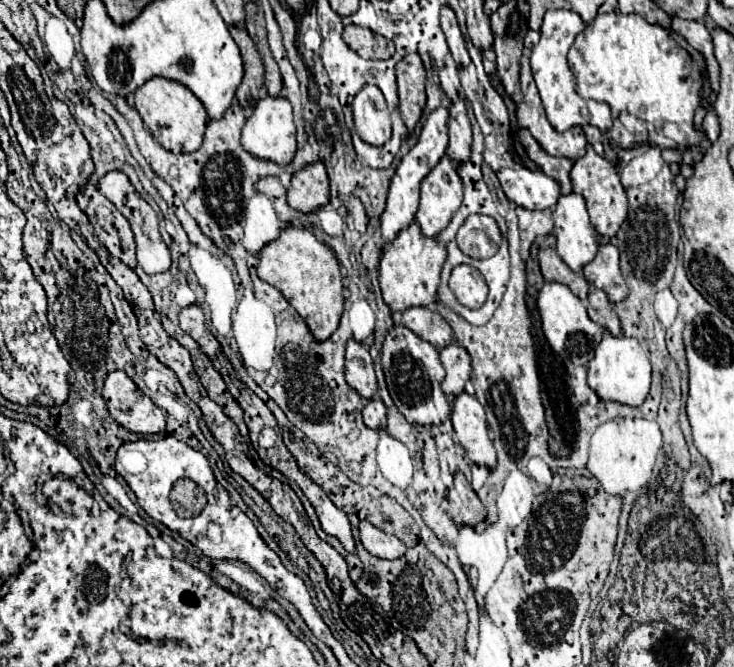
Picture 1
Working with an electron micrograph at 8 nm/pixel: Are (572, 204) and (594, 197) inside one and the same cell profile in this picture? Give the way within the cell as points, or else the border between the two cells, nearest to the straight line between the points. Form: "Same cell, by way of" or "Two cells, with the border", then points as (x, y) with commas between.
Two cells, with the border (572, 192), (578, 193), (579, 195), (583, 196), (590, 217), (591, 225), (594, 227), (596, 236), (598, 238)

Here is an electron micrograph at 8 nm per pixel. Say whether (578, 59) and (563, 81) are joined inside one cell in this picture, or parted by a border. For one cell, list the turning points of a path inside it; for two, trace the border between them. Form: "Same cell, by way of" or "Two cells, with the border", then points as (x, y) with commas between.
Two cells, with the border (583, 32), (579, 33), (578, 37), (575, 37), (575, 42), (569, 49), (567, 61), (572, 74), (574, 74), (578, 94), (582, 98), (586, 98)

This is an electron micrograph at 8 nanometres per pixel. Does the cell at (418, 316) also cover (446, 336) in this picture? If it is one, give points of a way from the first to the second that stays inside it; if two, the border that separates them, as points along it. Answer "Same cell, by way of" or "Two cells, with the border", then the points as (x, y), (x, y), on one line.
Same cell, by way of (431, 327)

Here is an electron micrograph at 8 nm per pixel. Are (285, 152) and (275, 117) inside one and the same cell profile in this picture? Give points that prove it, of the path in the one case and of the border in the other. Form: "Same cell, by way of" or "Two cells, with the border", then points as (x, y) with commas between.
Same cell, by way of (281, 135)

